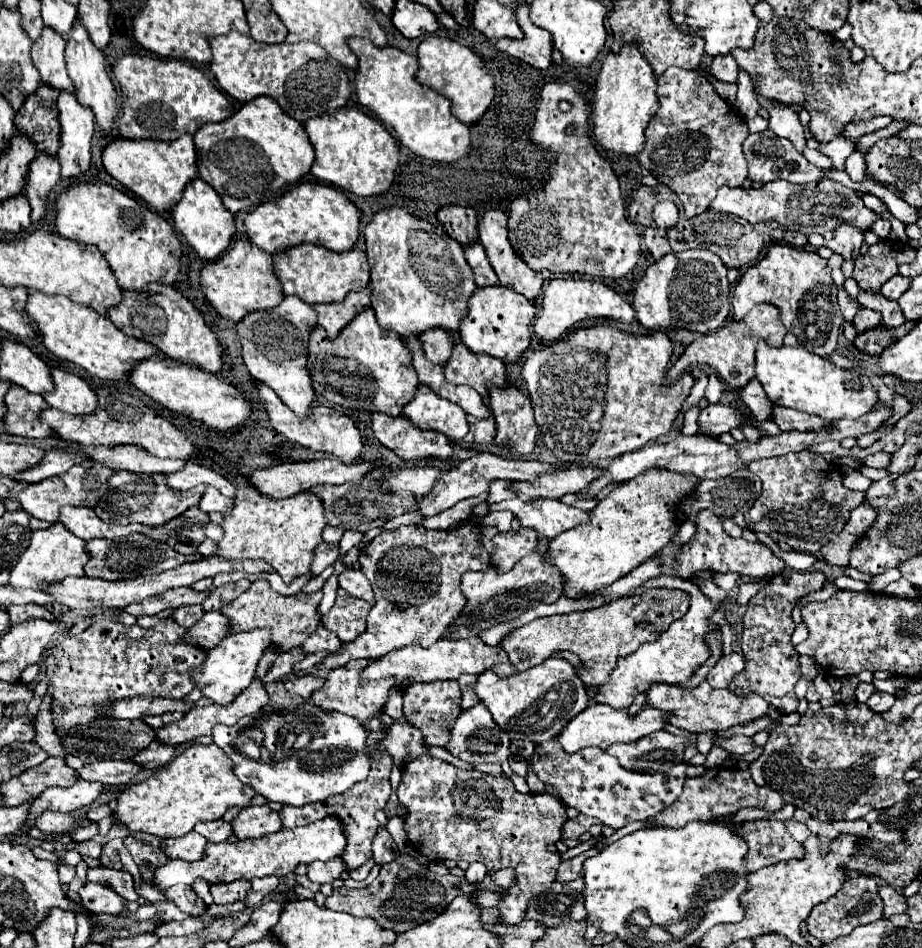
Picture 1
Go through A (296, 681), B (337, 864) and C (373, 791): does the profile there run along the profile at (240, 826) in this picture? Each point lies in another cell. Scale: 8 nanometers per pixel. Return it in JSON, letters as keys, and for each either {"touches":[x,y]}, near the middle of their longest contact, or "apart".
{"A":"apart","B":"apart","C":{"touches":[281,819]}}

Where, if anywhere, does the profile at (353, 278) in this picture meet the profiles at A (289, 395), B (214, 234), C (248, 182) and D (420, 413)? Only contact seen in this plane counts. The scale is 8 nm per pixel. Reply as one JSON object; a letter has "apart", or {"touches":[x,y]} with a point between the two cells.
{"A":{"touches":[300,298]},"B":"apart","C":"apart","D":"apart"}

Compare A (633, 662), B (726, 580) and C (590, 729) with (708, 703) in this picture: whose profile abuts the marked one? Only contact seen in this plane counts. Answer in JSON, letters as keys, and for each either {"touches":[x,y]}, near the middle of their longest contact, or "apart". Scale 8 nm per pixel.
{"A":{"touches":[662,682]},"B":"apart","C":{"touches":[660,709]}}

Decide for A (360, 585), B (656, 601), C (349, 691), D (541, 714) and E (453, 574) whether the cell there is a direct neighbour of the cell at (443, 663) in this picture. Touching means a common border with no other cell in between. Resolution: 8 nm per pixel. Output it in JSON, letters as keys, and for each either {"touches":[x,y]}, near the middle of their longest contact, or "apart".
{"A":"apart","B":{"touches":[509,657]},"C":{"touches":[363,670]},"D":{"touches":[497,673]},"E":{"touches":[410,644]}}

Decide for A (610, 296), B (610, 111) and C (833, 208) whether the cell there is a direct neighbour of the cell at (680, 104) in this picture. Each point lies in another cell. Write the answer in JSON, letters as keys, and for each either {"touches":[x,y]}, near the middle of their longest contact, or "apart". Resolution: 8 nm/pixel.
{"A":"apart","B":{"touches":[644,132]},"C":{"touches":[719,189]}}

